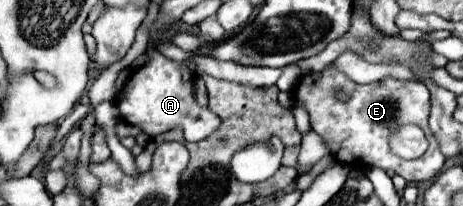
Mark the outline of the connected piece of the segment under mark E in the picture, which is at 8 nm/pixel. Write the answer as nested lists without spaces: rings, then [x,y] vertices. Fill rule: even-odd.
[[[329,64],[319,78],[311,76],[293,90],[293,98],[301,102],[311,118],[313,130],[327,142],[331,148],[331,154],[343,162],[343,164],[363,164],[363,166],[377,166],[383,170],[391,170],[395,174],[401,174],[407,182],[425,182],[433,180],[443,164],[445,156],[439,152],[439,144],[435,144],[435,138],[431,136],[431,130],[427,126],[429,116],[429,92],[423,82],[407,82],[407,80],[381,80],[373,84],[355,84],[345,74],[341,74],[333,64]],[[335,90],[345,90],[351,100],[349,102],[337,102]],[[415,124],[419,126],[429,140],[429,146],[417,160],[405,160],[397,154],[391,154],[389,150],[389,138],[391,134],[405,126]]]

